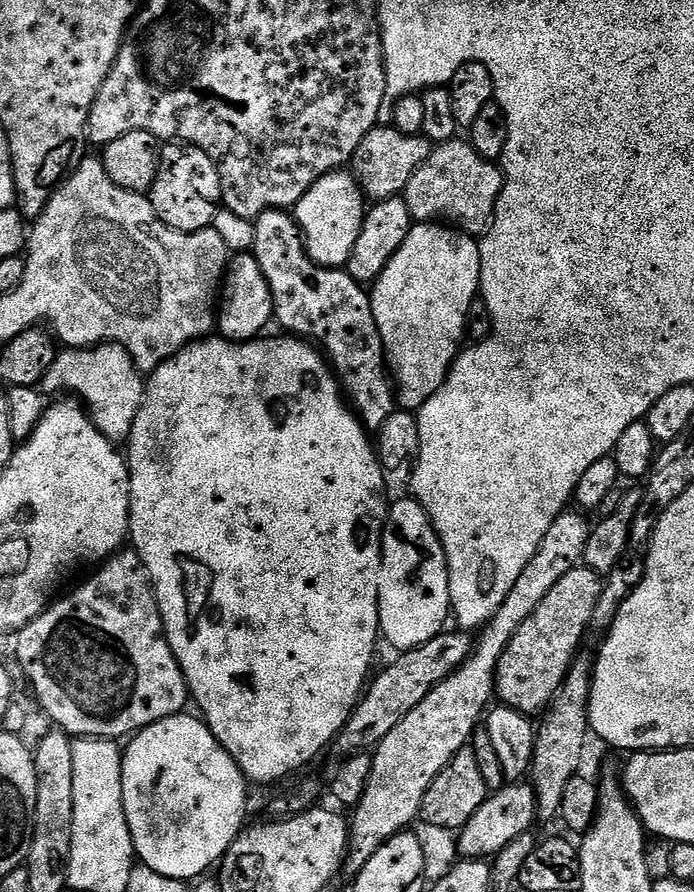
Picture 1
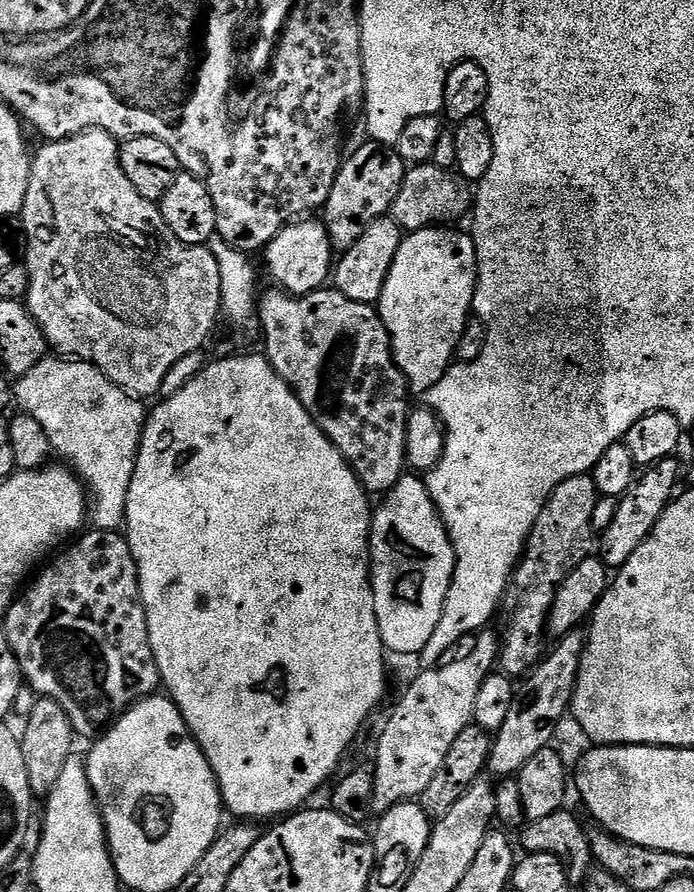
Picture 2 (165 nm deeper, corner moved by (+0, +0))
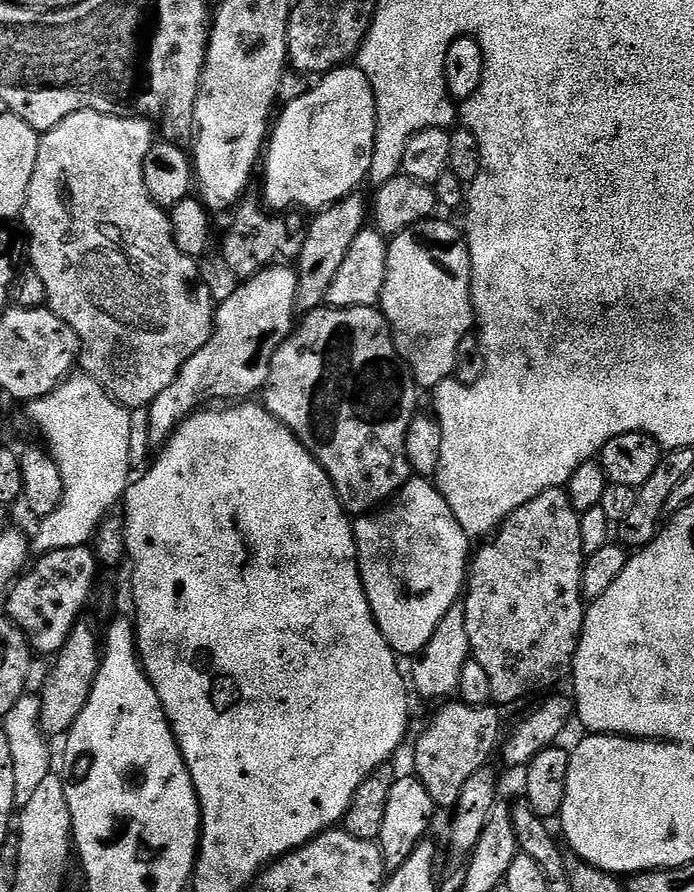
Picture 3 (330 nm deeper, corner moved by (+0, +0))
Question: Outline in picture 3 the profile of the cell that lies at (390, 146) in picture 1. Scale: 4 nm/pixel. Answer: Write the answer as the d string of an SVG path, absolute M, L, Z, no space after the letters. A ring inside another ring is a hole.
M360 194L347 196L332 207L315 213L312 225L300 244L300 261L294 264L296 273L296 307L307 314L321 307L327 301L330 282L334 282L334 274L338 274L338 266L350 251L354 238L366 227L366 200Z

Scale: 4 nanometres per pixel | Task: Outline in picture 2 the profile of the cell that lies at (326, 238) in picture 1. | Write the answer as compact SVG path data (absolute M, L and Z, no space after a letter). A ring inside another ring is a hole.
M304 218L293 222L278 233L268 247L263 249L262 257L268 263L268 276L277 289L290 296L305 296L319 292L329 283L334 272L334 249L323 223L316 218Z

